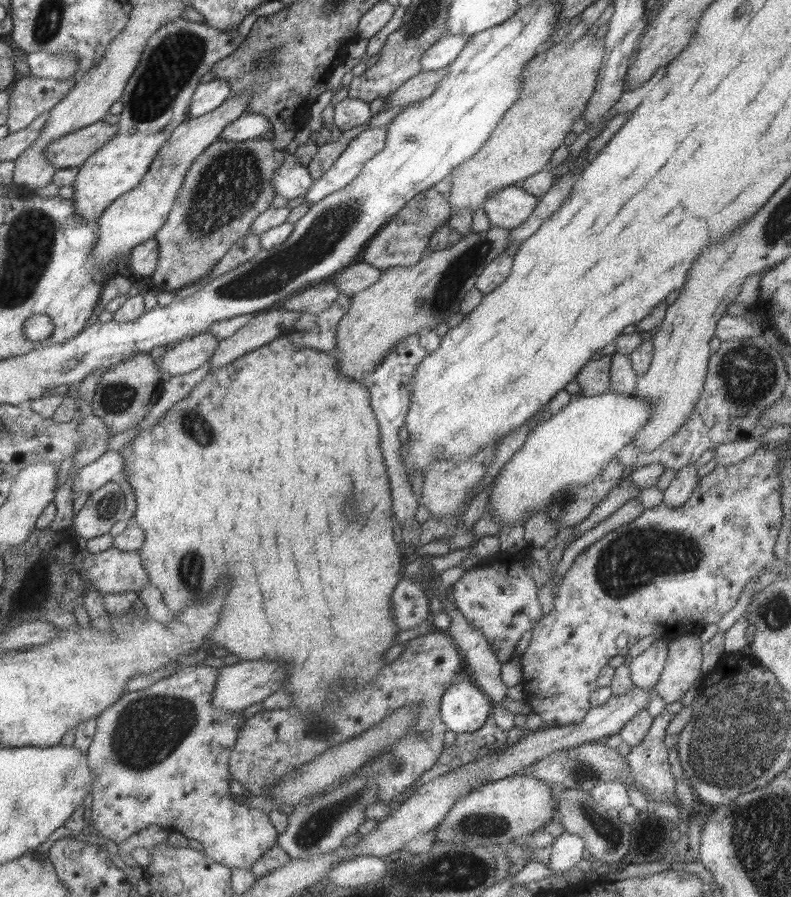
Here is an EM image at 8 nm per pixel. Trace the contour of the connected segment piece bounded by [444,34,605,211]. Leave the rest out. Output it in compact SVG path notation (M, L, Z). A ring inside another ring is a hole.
M593 34L582 35L579 40L571 44L565 44L565 41L553 44L534 55L527 63L523 75L519 77L522 88L519 98L505 111L502 119L479 151L450 172L447 181L451 182L451 189L444 196L452 211L460 208L475 210L482 206L482 200L485 200L488 194L504 186L513 185L519 180L525 180L541 170L551 172L549 159L552 153L564 144L574 120L582 116L583 109L597 85L603 55L605 55L604 38L597 40Z

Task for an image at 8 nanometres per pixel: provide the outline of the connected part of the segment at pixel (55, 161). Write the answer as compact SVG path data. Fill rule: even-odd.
M98 120L47 143L43 155L57 169L79 168L88 156L109 143L117 131L116 124Z

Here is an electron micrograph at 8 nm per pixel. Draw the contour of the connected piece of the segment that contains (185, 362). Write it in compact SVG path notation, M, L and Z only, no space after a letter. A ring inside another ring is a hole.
M208 332L183 338L159 357L156 367L170 377L187 374L209 360L218 342L218 338Z

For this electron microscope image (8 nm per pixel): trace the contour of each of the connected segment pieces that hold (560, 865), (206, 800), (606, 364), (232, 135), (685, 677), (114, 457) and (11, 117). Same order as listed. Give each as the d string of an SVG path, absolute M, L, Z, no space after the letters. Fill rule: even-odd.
M563 832L554 838L547 868L552 874L561 874L575 867L583 856L585 856L583 839L576 834Z
M182 665L173 674L158 680L155 684L142 688L138 691L124 692L118 702L112 704L109 708L100 712L95 718L95 732L89 743L86 758L87 766L94 772L94 784L92 784L90 793L92 805L89 819L94 824L95 831L99 832L105 838L113 841L117 845L123 842L127 837L137 834L142 828L147 826L156 826L159 831L180 832L185 838L193 838L200 842L202 851L215 862L224 864L229 868L249 869L251 863L257 858L263 856L264 852L275 844L278 832L273 825L268 822L268 816L265 813L256 811L255 808L241 806L238 798L233 797L229 791L229 780L231 774L229 768L230 754L234 747L238 732L244 722L242 710L228 711L211 704L212 692L217 680L218 669L207 665Z
M603 355L598 360L588 360L574 376L579 386L579 394L593 396L610 389L610 355Z
M243 113L219 132L218 139L238 142L255 139L259 135L271 136L272 133L267 130L269 126L271 126L270 122L260 114Z
M695 632L687 635L680 635L675 639L668 640L666 663L664 664L658 681L654 684L653 688L666 704L680 701L683 693L692 687L693 682L695 682L695 679L700 672L702 645L703 644L700 642Z
M107 450L97 460L82 466L71 479L73 496L91 493L121 474L124 458L119 451Z
M18 76L8 92L5 126L10 132L25 128L32 120L55 106L75 85L76 78L53 80Z

